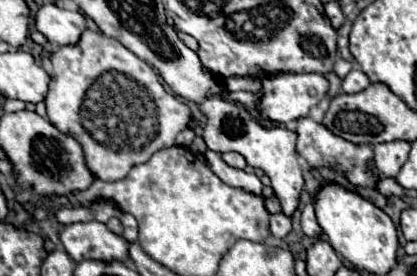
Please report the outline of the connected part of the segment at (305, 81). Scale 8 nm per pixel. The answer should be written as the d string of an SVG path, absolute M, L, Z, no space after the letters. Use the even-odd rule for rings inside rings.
M277 74L261 80L261 96L257 100L257 112L261 120L273 122L273 124L287 124L297 118L305 118L313 106L317 106L327 90L329 82L321 74ZM313 92L313 94L311 94Z

